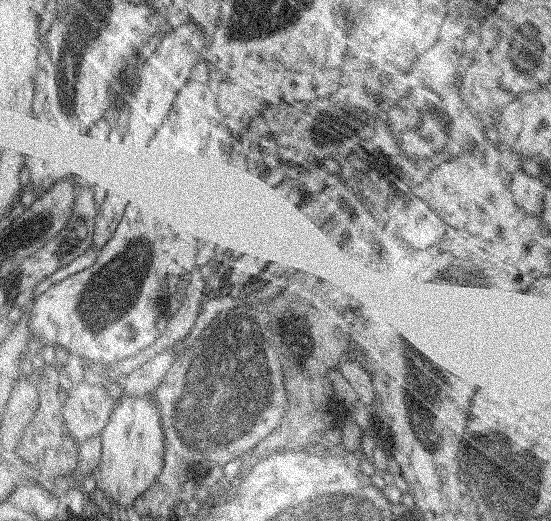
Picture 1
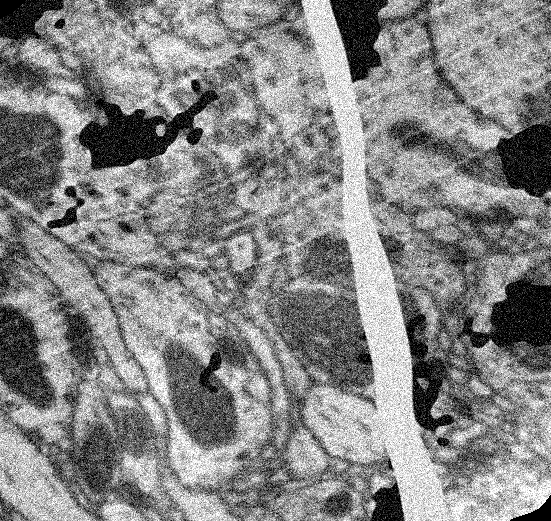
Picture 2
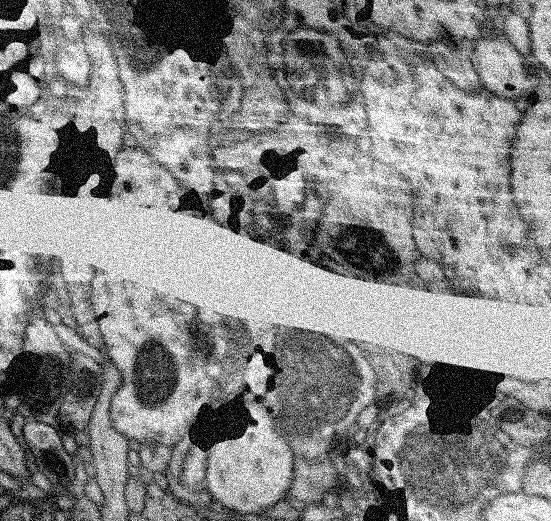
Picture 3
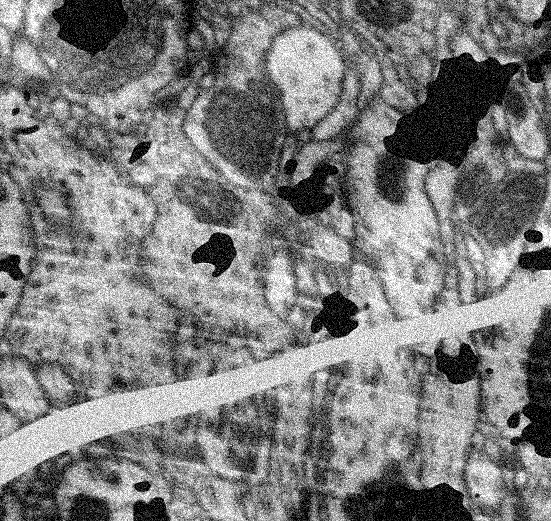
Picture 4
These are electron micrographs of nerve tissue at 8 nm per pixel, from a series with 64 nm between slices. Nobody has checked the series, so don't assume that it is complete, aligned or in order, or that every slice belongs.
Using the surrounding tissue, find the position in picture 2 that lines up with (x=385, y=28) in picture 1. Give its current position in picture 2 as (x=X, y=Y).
(x=116, y=80)

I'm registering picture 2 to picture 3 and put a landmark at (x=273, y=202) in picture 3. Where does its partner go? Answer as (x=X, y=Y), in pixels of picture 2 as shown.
(x=230, y=263)

